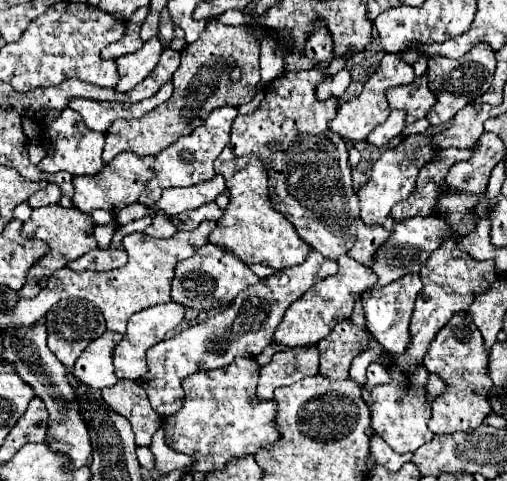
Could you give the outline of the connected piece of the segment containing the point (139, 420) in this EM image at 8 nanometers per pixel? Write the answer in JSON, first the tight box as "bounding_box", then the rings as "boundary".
{"bounding_box":[102,379,162,445],"boundary":[[[120,379],[114,387],[102,389],[104,401],[120,415],[124,415],[136,435],[136,445],[150,445],[154,431],[160,427],[162,417],[152,409],[144,389],[130,379]]]}

